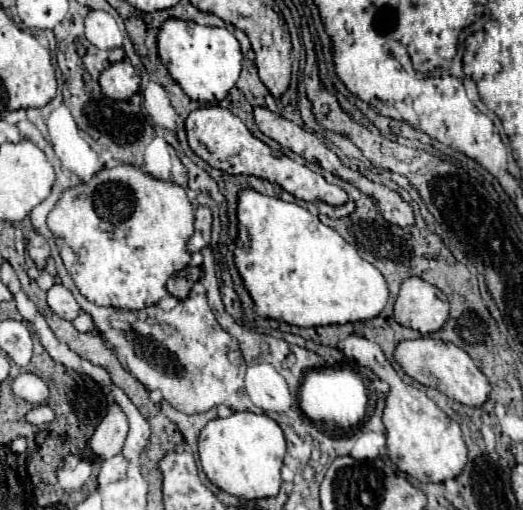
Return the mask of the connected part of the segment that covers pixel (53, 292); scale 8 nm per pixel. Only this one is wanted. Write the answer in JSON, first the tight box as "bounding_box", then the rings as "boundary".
{"bounding_box":[48,284,80,320],"boundary":[[[54,284],[48,290],[48,306],[52,308],[54,314],[58,314],[64,320],[74,320],[80,314],[80,306],[76,304],[70,290],[64,288],[62,284]]]}

